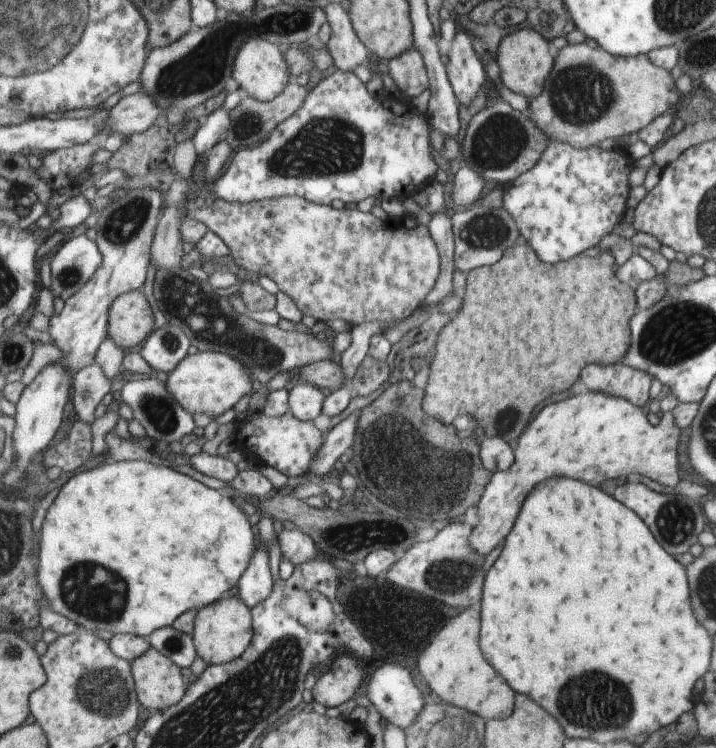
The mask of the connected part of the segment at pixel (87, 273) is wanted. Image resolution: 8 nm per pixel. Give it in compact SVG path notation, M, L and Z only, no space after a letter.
M79 235L62 242L51 255L50 296L66 300L84 286L100 266L101 254L96 243Z

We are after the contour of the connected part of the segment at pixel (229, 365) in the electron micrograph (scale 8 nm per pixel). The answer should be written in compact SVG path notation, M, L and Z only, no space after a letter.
M197 351L186 355L184 360L166 378L167 389L177 403L193 415L206 414L216 418L230 410L244 396L252 394L257 387L251 370L238 358L227 352Z

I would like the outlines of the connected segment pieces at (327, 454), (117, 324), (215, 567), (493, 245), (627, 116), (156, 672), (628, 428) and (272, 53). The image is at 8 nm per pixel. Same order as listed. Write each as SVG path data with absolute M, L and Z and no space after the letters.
M354 412L325 434L323 445L313 459L306 475L324 476L328 472L333 472L333 466L338 462L340 456L350 452L358 428L359 413Z
M142 290L118 296L111 308L110 338L123 350L146 340L154 328L154 314Z
M114 461L112 464L100 464L92 470L74 475L59 490L59 494L48 510L41 527L40 566L38 580L48 606L58 614L65 616L77 625L89 631L108 630L114 635L132 633L136 636L148 637L162 627L172 627L180 614L188 610L198 611L222 598L228 590L234 588L239 578L248 568L255 553L256 538L247 515L232 498L224 496L221 490L209 488L203 483L192 480L175 470L147 461Z
M474 204L466 210L456 212L451 218L451 223L455 236L455 268L464 272L498 262L504 251L514 245L520 236L518 225L504 208L489 208Z
M586 42L568 44L554 58L553 67L545 80L542 92L529 101L528 114L550 141L562 141L583 149L598 145L606 138L616 140L624 134L638 132L668 111L675 112L681 98L670 71L652 64L648 55L617 57L608 54L600 45L590 48Z
M150 647L131 663L137 681L138 700L144 708L164 711L184 698L186 682L180 676L180 667L165 654Z
M584 392L572 398L566 398L558 404L544 406L534 420L528 424L524 434L518 440L518 447L513 452L515 461L505 471L496 471L492 474L486 488L477 504L480 522L471 532L469 543L471 547L482 556L486 556L507 537L519 517L523 502L542 480L548 480L552 476L568 476L578 478L584 482L590 482L592 486L598 486L604 482L604 478L618 478L628 474L642 474L650 480L656 480L660 484L675 487L682 477L678 469L678 442L680 442L680 428L675 423L671 411L661 413L659 424L653 426L648 421L647 415L641 408L634 406L625 398L608 396L602 392Z
M260 37L248 39L240 47L233 64L233 78L244 95L259 101L274 100L293 80L285 55L278 45Z

